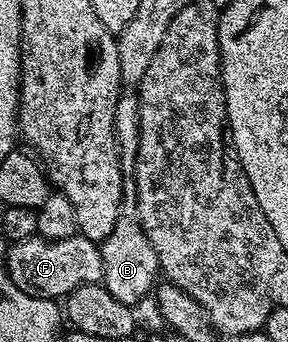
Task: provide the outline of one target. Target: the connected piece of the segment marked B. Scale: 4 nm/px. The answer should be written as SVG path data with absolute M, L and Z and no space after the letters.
M127 90L120 95L117 106L113 110L113 130L123 175L123 197L121 198L121 210L117 214L117 226L113 226L109 238L105 238L99 244L99 253L103 263L102 285L109 290L109 294L113 294L113 298L117 298L117 302L125 302L134 306L152 295L161 276L157 250L153 250L153 242L149 242L141 226L141 218L137 210L135 171L137 170L137 146L139 145L139 97L134 91Z

